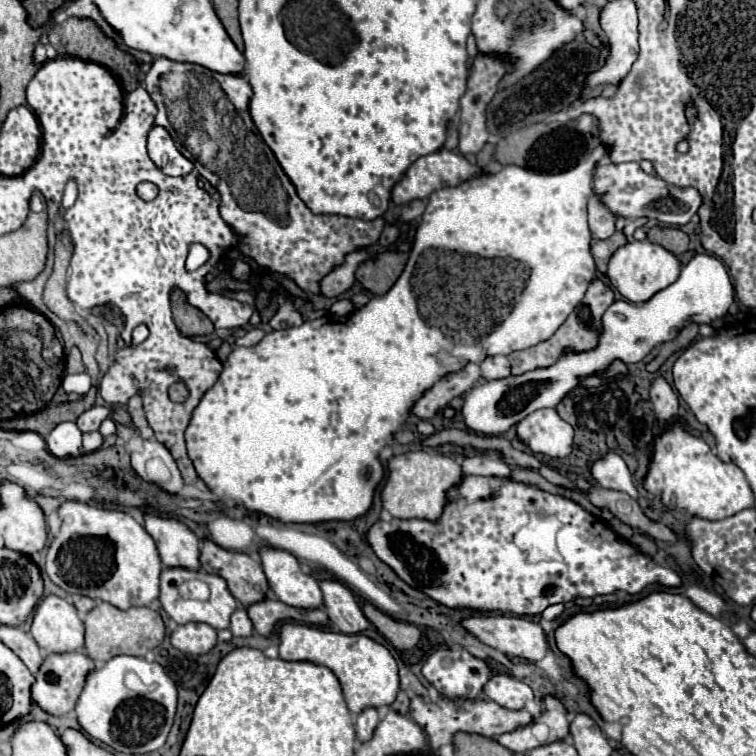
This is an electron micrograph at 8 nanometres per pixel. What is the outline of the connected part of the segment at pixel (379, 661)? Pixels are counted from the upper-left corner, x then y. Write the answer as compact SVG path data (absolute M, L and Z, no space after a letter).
M284 624L280 630L280 658L288 662L306 660L330 668L342 684L342 692L352 714L360 714L366 708L392 706L400 690L396 660L382 644L364 634L346 636L324 632L306 624Z

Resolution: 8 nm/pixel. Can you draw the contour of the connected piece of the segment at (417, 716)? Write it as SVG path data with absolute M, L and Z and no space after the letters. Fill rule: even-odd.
M414 696L410 708L412 708L414 720L428 734L432 748L440 748L442 744L450 744L452 736L456 732L468 732L468 734L480 734L480 736L494 738L498 734L516 730L518 726L526 726L526 724L532 722L530 712L526 712L526 710L518 710L518 712L506 710L492 700L448 700L448 698L442 698L440 702L426 702L420 696Z

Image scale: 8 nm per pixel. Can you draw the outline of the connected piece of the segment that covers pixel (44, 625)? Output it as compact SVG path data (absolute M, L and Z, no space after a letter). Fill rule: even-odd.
M46 596L40 602L30 632L36 644L48 654L84 648L84 622L74 604L58 596Z

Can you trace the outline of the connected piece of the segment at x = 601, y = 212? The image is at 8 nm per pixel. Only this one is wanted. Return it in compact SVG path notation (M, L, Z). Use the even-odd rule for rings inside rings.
M590 196L588 202L588 224L594 238L608 238L614 234L616 218L606 210L606 206L598 200L598 196Z

